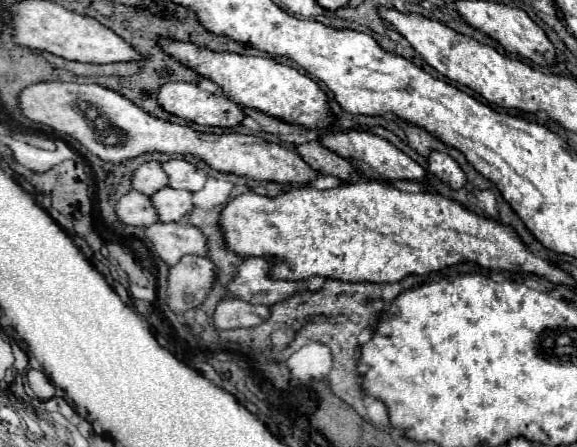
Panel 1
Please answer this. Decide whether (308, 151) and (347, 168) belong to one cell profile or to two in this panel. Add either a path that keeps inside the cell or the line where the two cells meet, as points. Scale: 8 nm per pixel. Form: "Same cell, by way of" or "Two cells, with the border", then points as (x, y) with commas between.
Same cell, by way of (344, 165)

